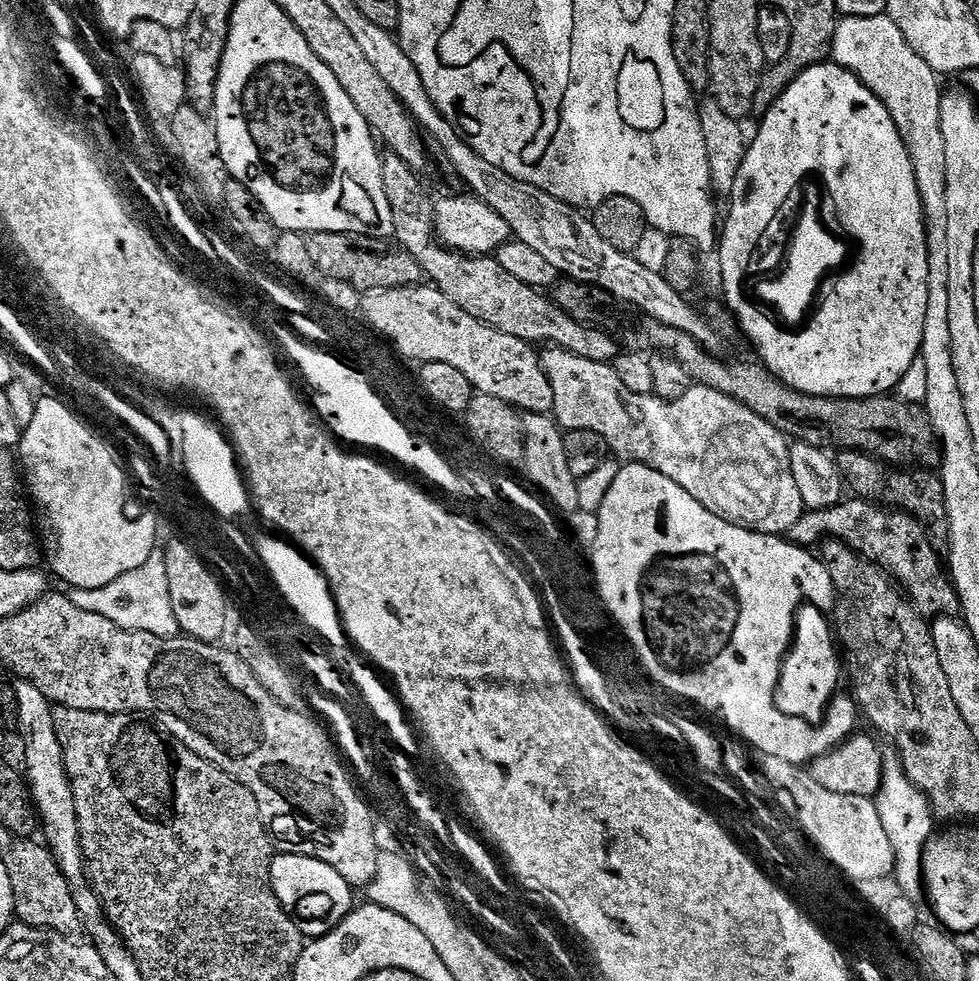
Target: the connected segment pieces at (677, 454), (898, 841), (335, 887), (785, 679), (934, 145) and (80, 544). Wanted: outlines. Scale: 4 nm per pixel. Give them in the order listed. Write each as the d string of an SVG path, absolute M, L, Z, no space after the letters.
M555 346L543 353L542 363L554 390L554 419L561 428L594 430L594 434L602 434L613 457L633 464L645 464L658 470L658 474L666 474L670 482L678 482L678 486L702 502L706 510L718 518L735 522L739 528L749 528L751 532L767 536L784 536L790 526L804 516L806 509L802 494L794 482L789 437L770 426L742 402L718 390L699 386L694 386L677 400L659 400L654 394L632 393L623 385L612 364L590 362L590 358L570 354L565 348Z
M887 753L884 757L882 786L874 798L874 807L878 810L882 826L885 827L894 849L893 875L899 886L897 889L911 901L921 903L924 898L921 860L924 857L925 846L935 833L936 815L929 800L906 778L904 767L895 753Z
M276 854L272 857L272 885L274 894L278 894L278 902L284 911L297 921L312 920L306 924L309 937L325 936L327 932L337 928L350 915L354 907L352 895L354 889L351 884L338 874L326 862L318 862L314 858L305 856L285 856Z
M804 604L801 605L801 608L796 614L796 630L793 632L793 644L792 647L789 649L788 655L785 656L784 664L781 668L780 678L779 678L779 686L776 688L776 705L783 713L786 713L787 716L802 718L808 724L820 725L824 722L825 718L827 717L826 708L828 704L831 702L840 682L840 662L838 660L838 656L836 654L836 640L834 637L834 632L832 629L831 621L829 617L826 615L824 616L823 612L825 612L819 605L809 605Z
M886 14L874 18L843 17L836 25L831 59L841 68L853 72L886 106L912 159L920 196L926 196L942 206L942 200L946 200L946 138L942 136L941 77L914 50L914 46L906 42L902 30L898 30L898 26Z
M37 399L34 418L20 438L18 464L38 513L46 564L48 560L69 589L104 587L137 570L158 548L155 518L131 520L124 509L124 472L119 462L62 401Z

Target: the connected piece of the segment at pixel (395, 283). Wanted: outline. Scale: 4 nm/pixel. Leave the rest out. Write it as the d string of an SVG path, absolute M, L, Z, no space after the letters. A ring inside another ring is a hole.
M309 232L306 236L315 271L321 277L348 282L360 294L383 288L415 288L425 279L420 264L403 248L379 236L345 232Z

